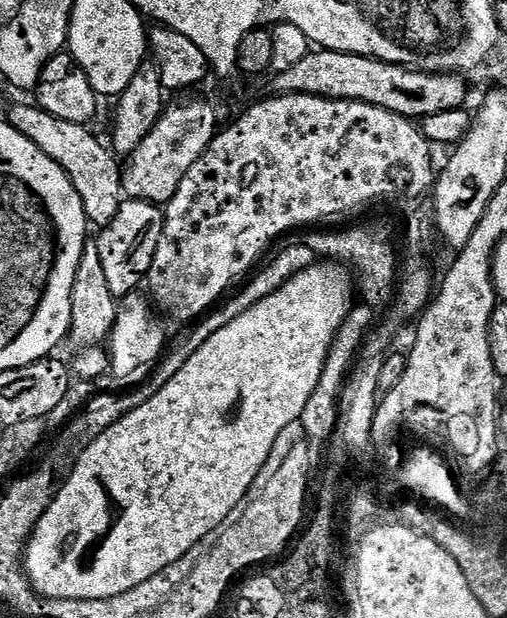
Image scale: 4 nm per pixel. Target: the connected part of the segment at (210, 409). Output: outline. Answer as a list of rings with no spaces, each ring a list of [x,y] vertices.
[[[316,261],[311,267],[302,268],[289,281],[285,281],[283,287],[269,293],[269,297],[257,301],[253,309],[241,313],[241,317],[225,325],[225,329],[217,329],[217,333],[213,333],[213,337],[209,337],[209,341],[205,341],[205,345],[201,345],[201,349],[197,349],[197,353],[193,353],[193,357],[185,361],[181,373],[177,373],[177,377],[173,377],[173,381],[169,381],[169,385],[165,385],[165,389],[161,389],[157,397],[149,397],[145,405],[140,405],[137,409],[133,409],[133,413],[121,417],[117,425],[113,425],[105,433],[101,433],[101,437],[97,437],[82,448],[70,475],[63,482],[63,488],[57,493],[57,497],[49,505],[41,521],[37,521],[35,532],[27,542],[23,566],[32,591],[44,599],[101,601],[103,598],[118,597],[148,581],[154,574],[161,573],[167,565],[172,565],[179,558],[191,555],[194,547],[206,535],[207,538],[214,536],[220,524],[230,520],[230,513],[246,496],[246,491],[253,485],[254,478],[265,465],[277,437],[284,432],[287,425],[302,420],[303,410],[317,389],[318,382],[321,381],[322,371],[325,369],[334,339],[344,321],[352,313],[351,298],[354,295],[357,295],[357,291],[353,286],[353,275],[347,267],[334,261]]]

